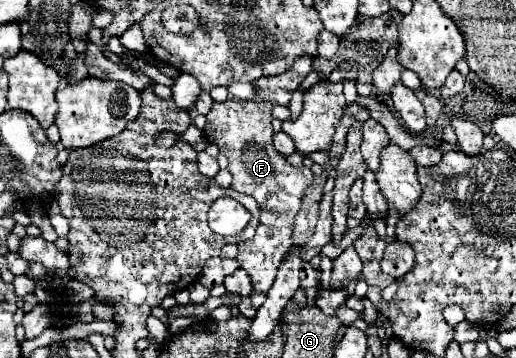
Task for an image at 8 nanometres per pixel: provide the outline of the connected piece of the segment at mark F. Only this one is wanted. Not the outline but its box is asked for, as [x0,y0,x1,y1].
[204,97,312,293]

